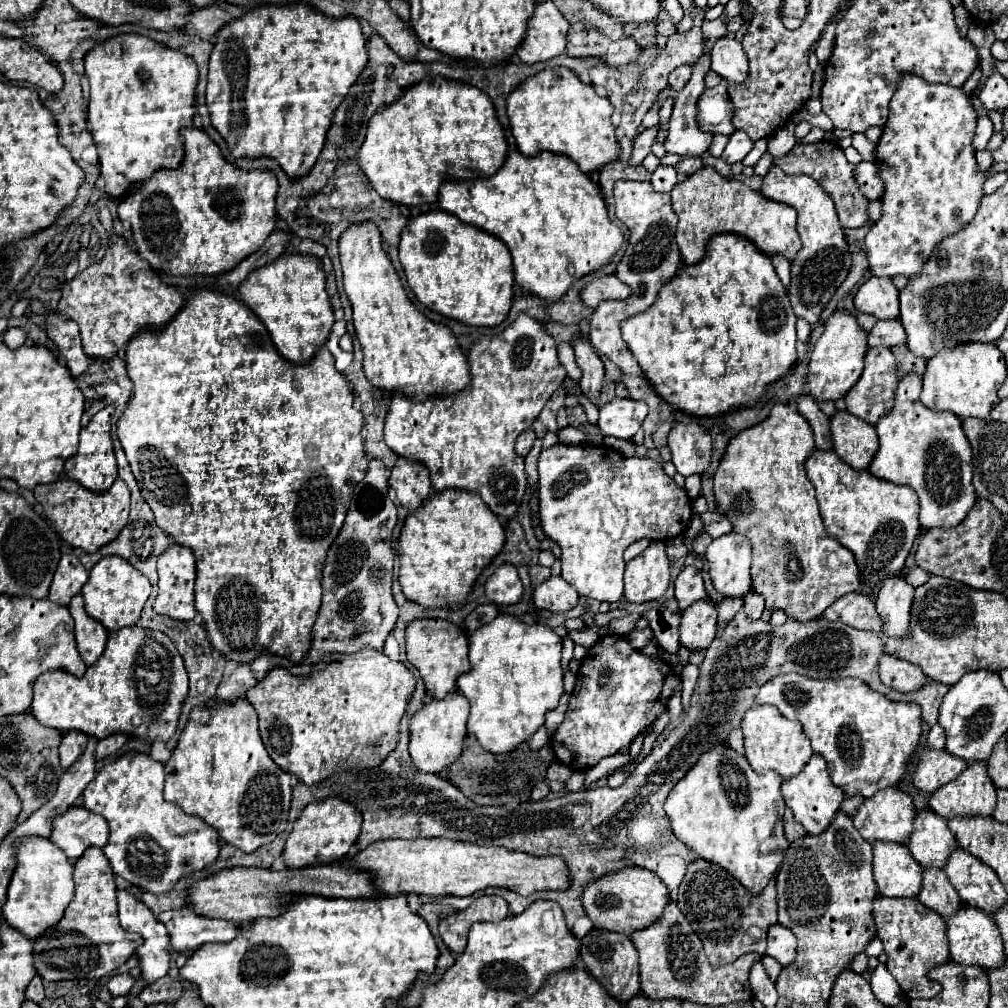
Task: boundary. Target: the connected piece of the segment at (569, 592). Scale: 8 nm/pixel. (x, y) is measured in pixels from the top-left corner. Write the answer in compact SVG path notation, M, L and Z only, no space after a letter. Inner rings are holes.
M551 576L547 582L535 588L535 606L553 614L565 614L579 604L579 594L561 578Z

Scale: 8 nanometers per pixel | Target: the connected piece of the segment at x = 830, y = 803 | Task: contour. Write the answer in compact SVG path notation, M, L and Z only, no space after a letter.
M813 754L811 760L807 762L807 766L803 768L803 772L791 780L785 780L783 786L783 798L785 804L793 810L795 818L805 826L805 830L809 834L821 834L823 830L829 828L829 824L833 822L835 814L839 812L839 806L843 802L843 790L839 790L837 786L833 786L831 778L829 778L829 770L827 764L821 756Z

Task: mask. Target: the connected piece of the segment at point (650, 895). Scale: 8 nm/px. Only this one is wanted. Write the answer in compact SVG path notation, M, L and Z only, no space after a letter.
M623 868L589 884L583 894L583 908L599 930L631 936L633 932L651 926L661 916L669 900L669 890L655 872L645 868Z

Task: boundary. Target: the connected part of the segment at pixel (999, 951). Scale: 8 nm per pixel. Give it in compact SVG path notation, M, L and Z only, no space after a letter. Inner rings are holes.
M963 906L961 910L957 910L951 918L947 918L947 936L949 936L951 960L957 964L973 964L983 970L991 970L991 968L1001 968L1007 960L999 928L995 920L983 910L971 906Z

